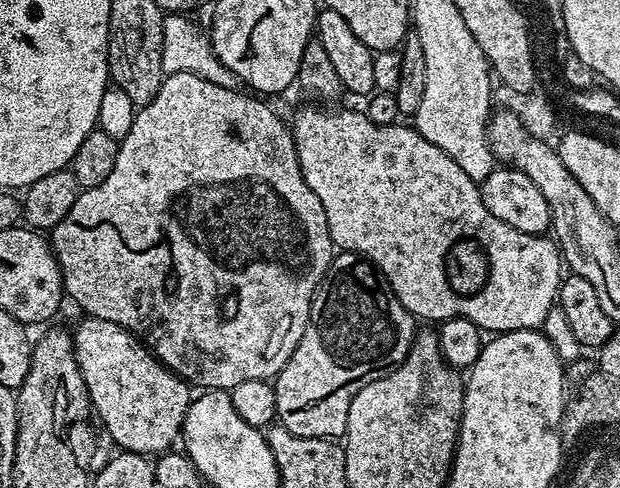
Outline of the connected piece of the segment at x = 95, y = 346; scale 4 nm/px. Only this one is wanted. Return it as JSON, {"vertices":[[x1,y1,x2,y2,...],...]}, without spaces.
{"vertices":[[93,316,81,321,76,328,76,333,73,331,70,336,72,353,76,355,76,361,88,391,91,411,93,413,96,411,97,418,104,423,102,428,107,439,113,445,116,443,117,449,136,452,138,455,149,458,169,451,175,445,172,443,175,440,177,443,181,439,186,410,194,399,193,393,188,393,190,391,188,381,160,363,139,339,121,324,106,322]]}

